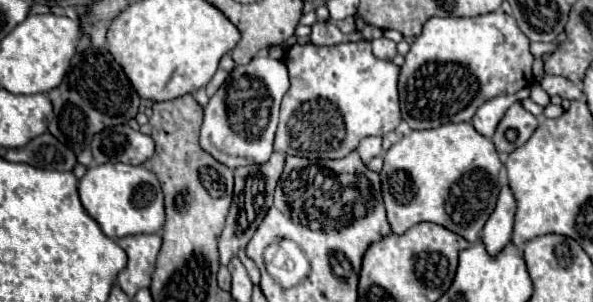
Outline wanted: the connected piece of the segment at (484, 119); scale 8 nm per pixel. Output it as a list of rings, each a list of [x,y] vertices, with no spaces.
[[[525,87],[514,95],[499,95],[489,99],[485,105],[481,105],[473,117],[473,127],[485,135],[485,137],[493,137],[499,121],[503,119],[505,111],[509,109],[509,105],[513,101],[524,100],[530,95],[529,87]]]

